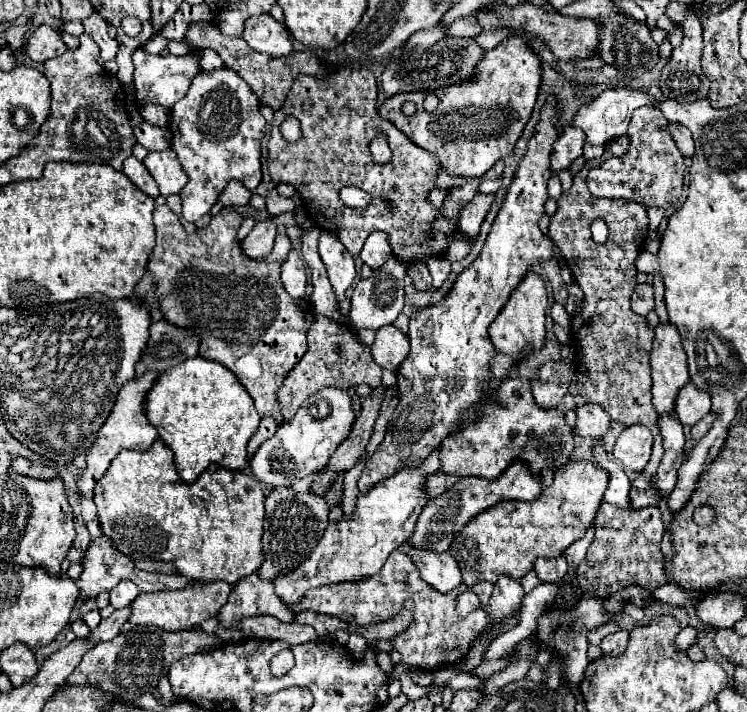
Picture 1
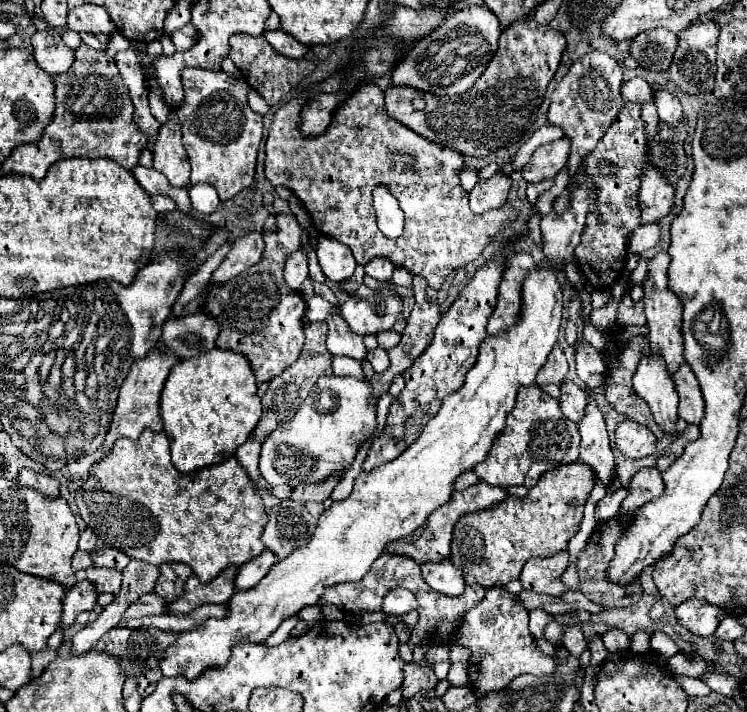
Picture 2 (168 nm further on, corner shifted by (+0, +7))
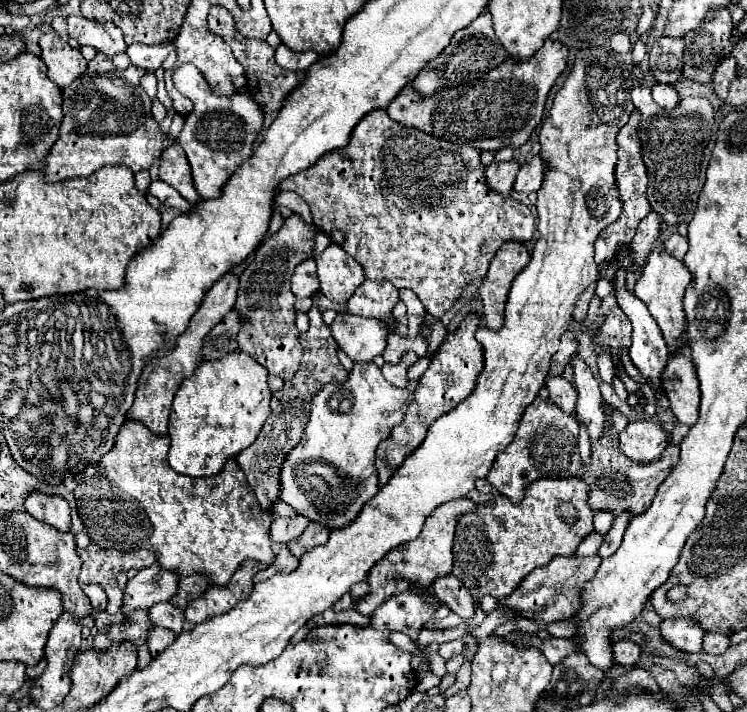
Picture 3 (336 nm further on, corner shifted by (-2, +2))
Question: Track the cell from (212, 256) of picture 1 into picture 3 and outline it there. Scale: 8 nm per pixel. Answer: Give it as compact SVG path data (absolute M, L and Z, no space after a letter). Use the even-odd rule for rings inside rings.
M297 213L291 215L289 219L285 219L283 227L275 235L269 235L263 241L263 245L259 245L255 263L251 263L249 269L241 277L241 287L239 287L239 295L237 295L237 303L235 303L239 313L245 317L241 323L239 337L237 337L239 349L249 353L271 375L279 375L285 381L289 381L295 375L295 371L299 369L299 363L301 363L301 355L303 355L303 349L299 345L299 331L295 327L295 309L293 309L295 295L291 293L291 275L299 263L313 257L313 235L317 235L317 231L319 231L317 227L307 225L303 221L303 217Z

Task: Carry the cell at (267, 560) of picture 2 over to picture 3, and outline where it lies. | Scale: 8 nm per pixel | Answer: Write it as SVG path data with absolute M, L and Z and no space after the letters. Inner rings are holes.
M281 547L279 553L277 553L277 557L275 557L275 561L273 561L267 569L259 571L259 573L255 575L255 581L265 581L265 579L269 579L269 577L273 577L273 575L277 575L277 573L295 571L295 569L297 569L297 563L299 563L299 559L297 559L287 547Z

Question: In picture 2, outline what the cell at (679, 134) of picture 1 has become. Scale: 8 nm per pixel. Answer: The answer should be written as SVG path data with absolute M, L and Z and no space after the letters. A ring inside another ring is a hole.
M657 92L655 94L655 106L657 106L657 112L659 112L659 118L669 124L669 126L675 126L683 120L683 112L681 112L681 104L679 100L669 94L669 92Z

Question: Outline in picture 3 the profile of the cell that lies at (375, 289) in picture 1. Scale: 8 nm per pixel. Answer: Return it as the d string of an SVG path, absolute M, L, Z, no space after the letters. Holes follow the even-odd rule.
M337 313L331 331L337 345L351 357L353 363L371 363L373 357L381 355L387 345L387 325L377 319Z

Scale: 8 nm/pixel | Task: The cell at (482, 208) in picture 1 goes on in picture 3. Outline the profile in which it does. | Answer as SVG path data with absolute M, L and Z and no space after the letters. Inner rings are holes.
M511 159L507 163L497 163L493 161L487 169L485 169L485 177L487 177L487 183L493 191L501 193L501 195L509 195L511 189L513 189L513 181L515 181L515 175L519 171L519 161L517 159Z

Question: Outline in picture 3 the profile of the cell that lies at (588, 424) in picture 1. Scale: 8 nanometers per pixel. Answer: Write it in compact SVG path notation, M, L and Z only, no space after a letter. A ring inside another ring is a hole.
M547 377L547 389L553 403L557 403L565 413L575 413L577 391L565 377Z

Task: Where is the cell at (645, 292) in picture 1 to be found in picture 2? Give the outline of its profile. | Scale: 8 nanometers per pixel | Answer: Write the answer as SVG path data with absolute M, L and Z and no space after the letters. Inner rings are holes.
M623 296L619 310L617 310L617 322L621 326L643 326L645 314L643 314L643 300L639 302L631 302L631 296Z

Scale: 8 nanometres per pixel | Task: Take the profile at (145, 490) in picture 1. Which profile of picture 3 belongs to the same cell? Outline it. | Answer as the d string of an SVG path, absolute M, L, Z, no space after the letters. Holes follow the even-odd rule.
M127 419L119 429L113 451L101 457L97 465L85 467L75 481L75 501L79 517L91 537L91 543L99 543L105 549L153 549L163 569L175 571L177 575L209 575L213 585L225 585L237 571L241 561L255 559L271 563L275 559L271 551L269 527L273 515L263 511L255 499L251 485L241 473L235 459L229 459L221 473L207 479L193 479L175 473L167 461L169 437L151 433L143 423Z

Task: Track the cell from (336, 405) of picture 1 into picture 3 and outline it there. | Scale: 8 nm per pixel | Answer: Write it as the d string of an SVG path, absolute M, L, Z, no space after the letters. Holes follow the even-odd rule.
M357 363L345 383L325 385L311 401L311 417L305 427L303 439L289 453L281 469L281 497L299 515L307 515L309 521L325 523L329 531L347 527L361 511L361 507L377 495L377 469L375 449L385 441L395 425L405 417L405 409L411 403L413 393L399 389L385 381L381 369L375 363Z

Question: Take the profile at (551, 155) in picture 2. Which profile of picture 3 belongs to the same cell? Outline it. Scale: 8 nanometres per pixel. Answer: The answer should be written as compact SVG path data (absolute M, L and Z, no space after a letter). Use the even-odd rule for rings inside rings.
M533 157L529 163L525 163L517 177L515 177L515 185L513 189L519 191L519 193L531 193L531 191L539 191L541 187L541 181L543 181L543 175L545 175L545 167L541 165L543 161L537 157Z

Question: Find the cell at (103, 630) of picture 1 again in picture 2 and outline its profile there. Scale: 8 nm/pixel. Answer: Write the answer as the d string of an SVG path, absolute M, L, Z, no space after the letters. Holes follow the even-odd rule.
M155 592L151 594L143 594L139 596L139 600L135 600L127 612L123 612L123 618L121 620L133 620L133 618L143 618L143 616L149 616L149 614L161 614L165 610L165 600L159 598Z

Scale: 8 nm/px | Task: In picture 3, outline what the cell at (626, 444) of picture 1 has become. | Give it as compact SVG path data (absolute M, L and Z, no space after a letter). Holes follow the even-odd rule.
M637 419L619 433L619 449L637 463L651 463L669 445L669 433L653 419Z

